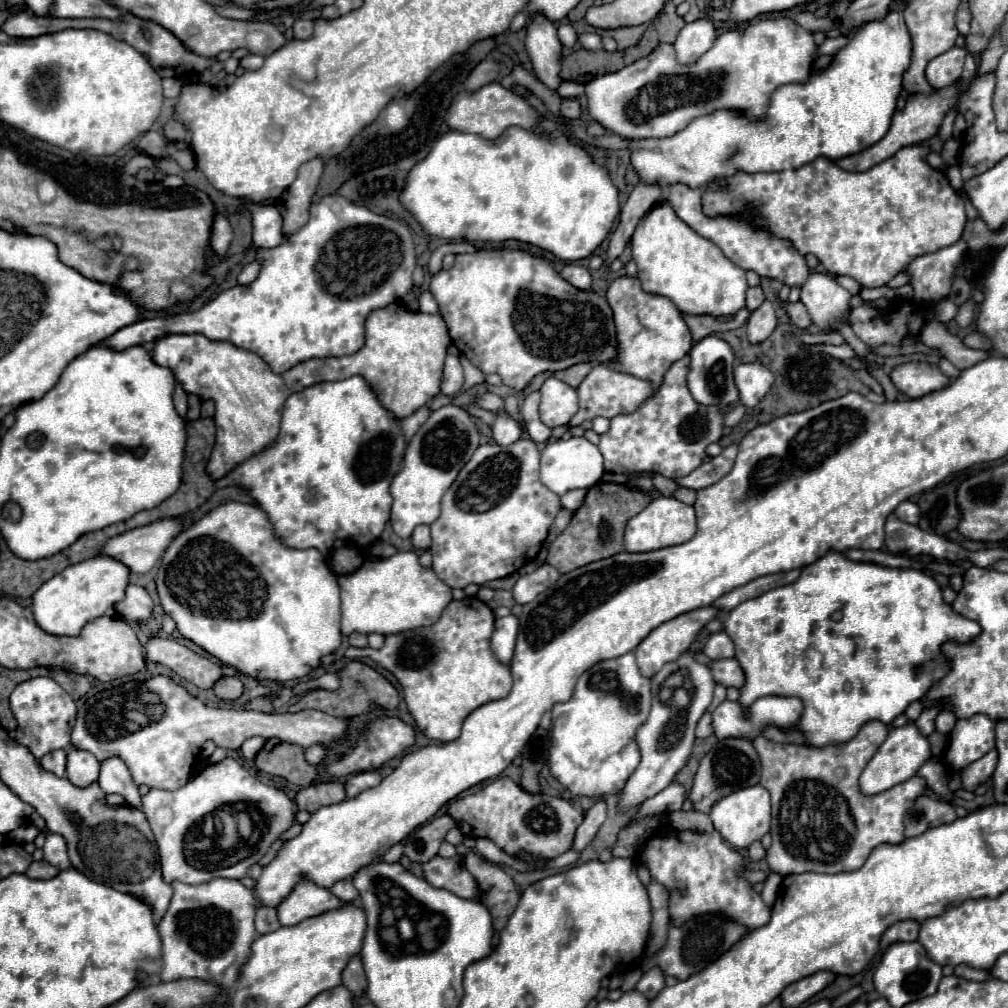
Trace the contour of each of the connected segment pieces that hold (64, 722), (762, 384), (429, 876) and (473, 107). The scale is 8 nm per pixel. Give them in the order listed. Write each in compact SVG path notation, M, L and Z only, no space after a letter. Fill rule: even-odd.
M31 678L21 682L11 694L11 710L17 718L15 740L29 748L35 758L41 758L57 748L65 750L71 744L71 730L75 724L77 708L73 698L53 678Z
M759 362L739 364L735 368L735 386L739 390L739 402L747 408L759 404L759 400L771 390L775 376Z
M455 854L453 858L433 856L427 864L423 864L423 878L435 888L479 902L479 884L475 884L475 878L467 872L467 868L463 868L461 854Z
M497 82L485 84L483 88L479 88L477 92L459 92L453 100L453 104L449 106L449 118L447 124L451 130L457 132L471 132L471 134L479 134L483 138L497 138L505 128L509 126L521 126L527 130L533 130L537 126L539 114L535 112L533 106L529 106L523 98L519 98L517 94L513 94L511 90L503 88Z

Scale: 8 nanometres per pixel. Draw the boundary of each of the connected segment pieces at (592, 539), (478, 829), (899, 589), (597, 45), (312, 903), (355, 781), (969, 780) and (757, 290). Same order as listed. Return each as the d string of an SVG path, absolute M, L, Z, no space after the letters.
M655 474L653 484L657 490L653 492L637 492L637 490L629 490L625 484L595 484L593 488L589 488L583 506L575 512L573 520L569 522L569 526L565 528L563 534L559 534L559 538L549 546L549 556L547 556L547 564L555 566L561 574L571 572L575 568L581 568L585 564L591 564L595 560L603 560L607 556L613 556L617 552L623 552L623 530L629 518L637 516L653 498L657 496L671 496L677 490L677 484L661 474Z
M507 776L493 780L475 794L453 800L447 812L467 836L489 838L507 854L527 850L541 858L555 858L567 852L573 846L577 826L583 822L583 812L575 810L567 800L547 794L529 794Z
M829 550L825 556L821 556L813 564L805 566L801 570L801 576L795 582L791 582L787 586L773 588L773 590L769 590L769 592L765 592L765 594L761 594L757 598L741 602L737 608L733 608L723 618L723 628L731 636L731 640L735 644L735 658L739 660L741 668L745 670L745 678L747 678L745 686L741 688L739 702L743 706L749 706L757 698L769 696L769 694L801 698L803 704L805 704L805 710L801 714L797 730L801 730L805 734L809 746L817 746L817 748L823 748L823 746L829 746L829 744L843 744L847 740L851 740L859 732L859 728L865 722L869 722L869 720L881 720L881 722L889 724L893 718L903 714L905 708L911 702L919 700L931 688L933 682L943 678L943 674L945 674L943 672L945 656L941 654L941 646L945 642L949 642L949 640L953 640L953 642L969 642L981 632L977 622L973 622L973 620L969 620L969 618L965 618L961 614L955 614L949 604L945 606L943 596L941 596L941 588L923 570L917 570L917 568L889 568L889 566L871 564L871 562L853 562L853 560L849 560L847 556L843 556L837 550Z
M581 34L579 36L579 44L585 48L585 50L601 50L601 36L599 34Z
M303 876L291 890L291 894L277 906L277 918L281 926L295 926L305 918L319 916L339 906L341 900L337 896L333 896L327 888L321 888L313 880Z
M377 770L373 772L359 772L359 774L353 774L347 784L345 784L345 790L347 790L347 798L355 798L357 794L361 794L363 790L367 788L373 788L381 782L381 774Z
M991 750L989 754L985 754L983 758L971 762L963 772L961 772L961 782L963 788L973 792L979 784L983 784L995 770L997 766L997 750Z
M761 286L749 288L749 290L747 290L747 304L745 304L745 308L747 308L749 312L753 312L755 308L759 308L759 306L763 304L763 300L765 300L765 296L763 296Z

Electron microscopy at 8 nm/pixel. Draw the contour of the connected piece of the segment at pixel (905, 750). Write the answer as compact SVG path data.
M913 722L901 726L901 728L891 728L887 740L879 746L877 754L871 758L871 762L865 766L859 782L861 782L861 792L863 794L879 794L885 792L905 780L909 780L911 776L917 774L917 770L931 758L931 746L929 740L919 732L919 728L915 728Z

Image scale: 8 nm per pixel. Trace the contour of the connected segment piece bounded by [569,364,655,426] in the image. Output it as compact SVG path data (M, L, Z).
M599 364L599 366L595 366L595 368L589 372L589 376L581 382L581 386L577 388L577 394L579 394L579 412L571 418L569 426L579 426L581 422L593 420L593 418L597 418L597 416L613 418L613 416L617 416L617 414L631 414L631 412L635 412L635 408L639 408L647 398L651 398L651 396L655 394L655 390L653 390L651 380L641 380L641 378L631 376L631 374L617 372L617 370L611 368L611 366Z

